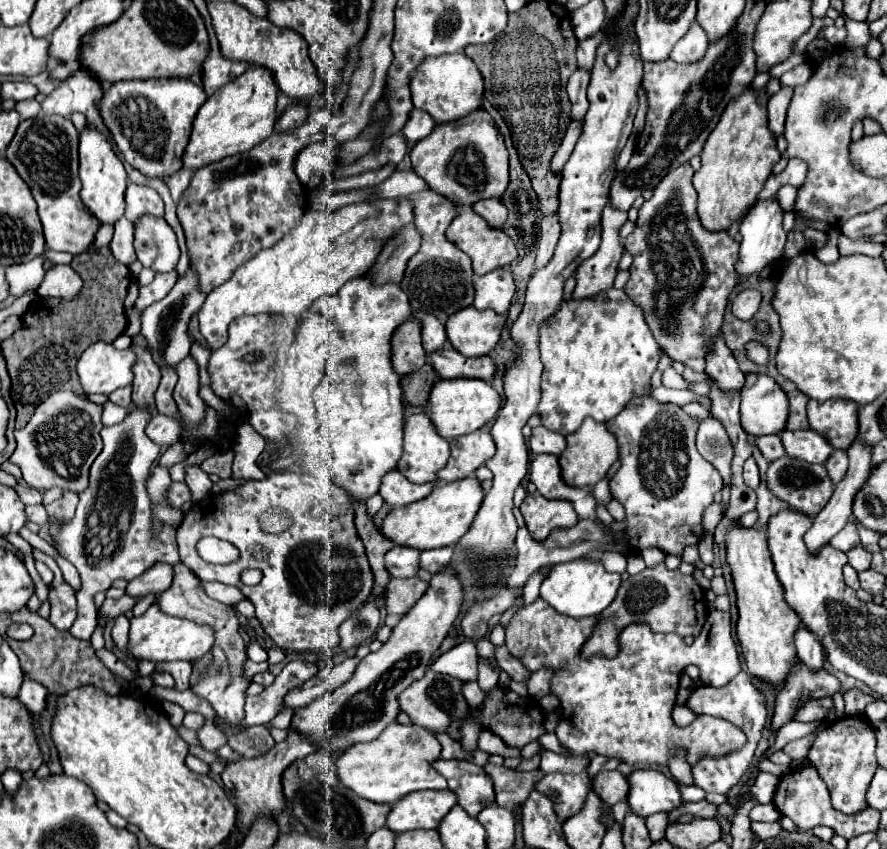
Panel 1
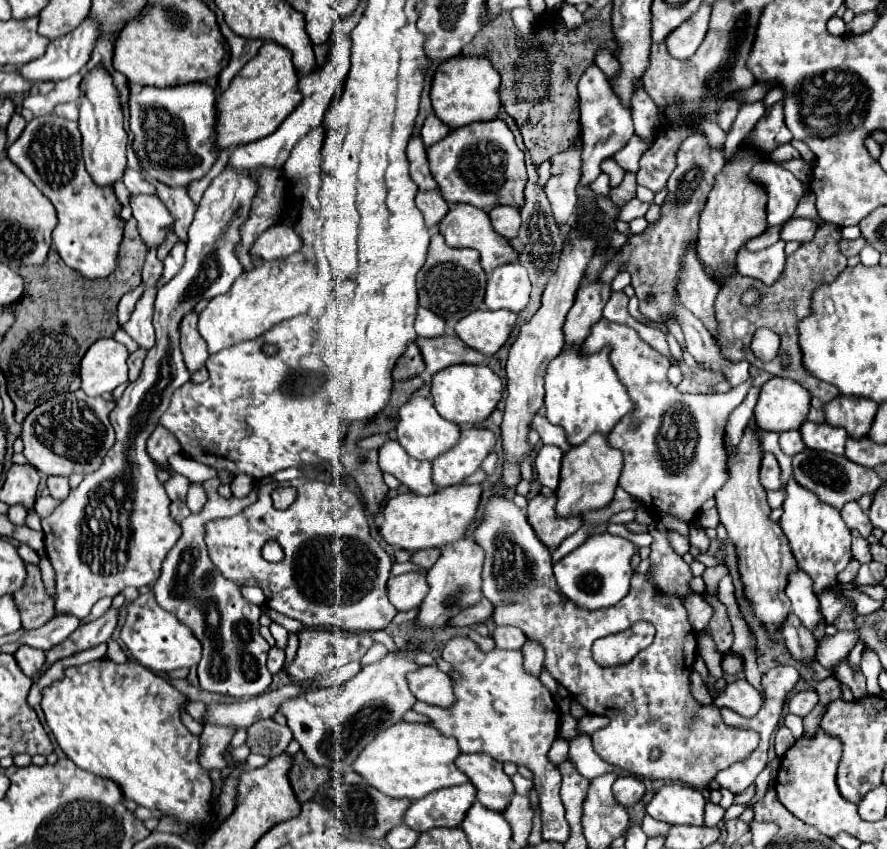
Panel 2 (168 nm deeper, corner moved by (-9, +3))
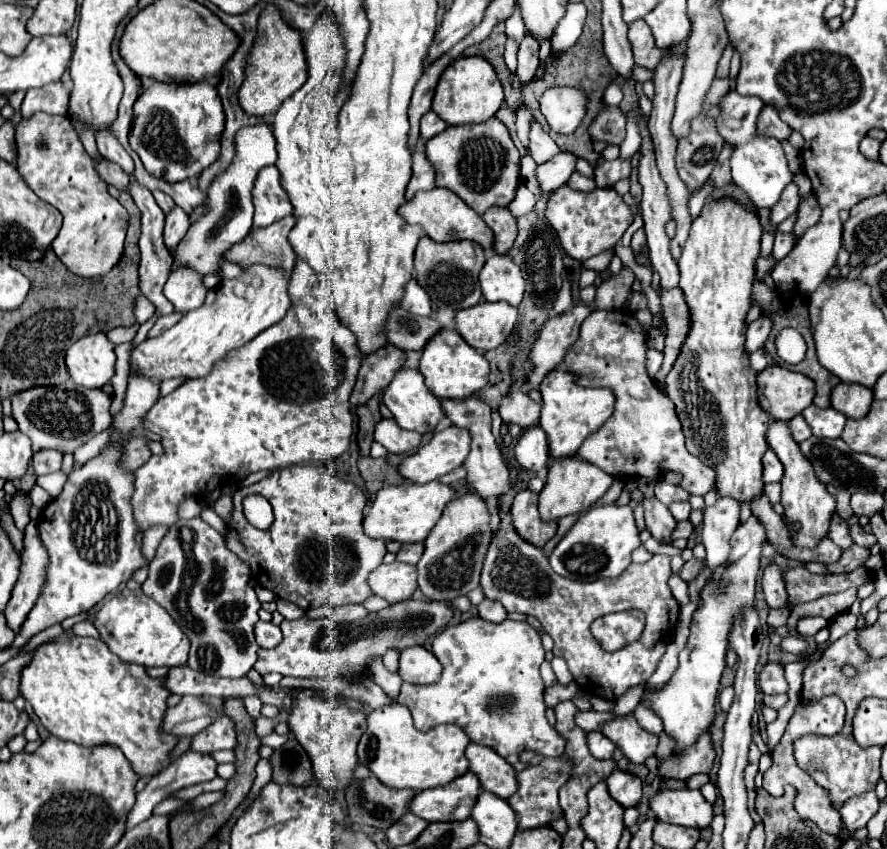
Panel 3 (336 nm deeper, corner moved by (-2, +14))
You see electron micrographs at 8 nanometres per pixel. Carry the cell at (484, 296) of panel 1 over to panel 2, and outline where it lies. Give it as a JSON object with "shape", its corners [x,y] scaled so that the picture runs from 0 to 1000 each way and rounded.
{"shape":[[[573,310],[559,314],[550,326],[546,357],[550,364],[570,364],[586,369],[595,359],[598,329],[595,319],[584,310]]]}

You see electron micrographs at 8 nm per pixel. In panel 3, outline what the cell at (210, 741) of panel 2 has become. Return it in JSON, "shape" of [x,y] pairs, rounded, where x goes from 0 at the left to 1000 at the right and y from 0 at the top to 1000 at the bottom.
{"shape":[[[209,886],[200,898],[195,898],[186,909],[172,914],[163,931],[159,931],[154,935],[154,945],[152,949],[145,954],[143,959],[143,968],[141,968],[141,978],[152,975],[157,968],[166,966],[172,959],[172,952],[191,940],[191,935],[224,923],[224,921],[233,921],[240,919],[245,914],[242,909],[245,900],[236,888],[222,888],[222,886]]]}

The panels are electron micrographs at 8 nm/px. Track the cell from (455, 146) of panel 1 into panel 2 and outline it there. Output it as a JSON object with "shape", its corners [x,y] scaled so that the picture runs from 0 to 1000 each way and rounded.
{"shape":[[[566,140],[539,143],[510,152],[501,166],[485,171],[480,180],[485,204],[492,211],[501,237],[528,239],[546,249],[552,249],[557,241],[586,244],[591,239],[591,180],[579,168],[579,159]]]}

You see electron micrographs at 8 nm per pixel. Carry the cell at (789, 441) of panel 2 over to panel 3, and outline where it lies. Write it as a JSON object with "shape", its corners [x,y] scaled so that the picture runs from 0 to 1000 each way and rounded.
{"shape":[[[903,488],[896,490],[894,495],[890,495],[890,504],[892,504],[892,511],[894,511],[894,516],[896,516],[899,521],[905,521],[905,518],[910,518],[910,516],[914,514],[912,499],[908,497],[908,492],[905,492]]]}

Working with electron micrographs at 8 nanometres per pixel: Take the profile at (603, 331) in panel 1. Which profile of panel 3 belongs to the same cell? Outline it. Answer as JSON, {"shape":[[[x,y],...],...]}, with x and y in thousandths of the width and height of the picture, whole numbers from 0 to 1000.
{"shape":[[[630,433],[623,436],[612,450],[610,450],[610,464],[612,464],[612,485],[608,492],[608,502],[617,511],[619,521],[619,537],[621,539],[641,539],[648,537],[662,511],[675,506],[682,499],[682,492],[691,488],[693,466],[687,457],[657,457],[648,452],[648,443],[639,436]]]}

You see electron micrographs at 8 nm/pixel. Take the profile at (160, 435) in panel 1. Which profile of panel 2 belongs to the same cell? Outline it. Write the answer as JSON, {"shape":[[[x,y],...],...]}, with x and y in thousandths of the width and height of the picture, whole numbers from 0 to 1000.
{"shape":[[[178,501],[167,517],[167,534],[178,545],[178,550],[185,550],[192,536],[203,534],[203,524],[194,515],[194,510],[189,510],[189,505]]]}

